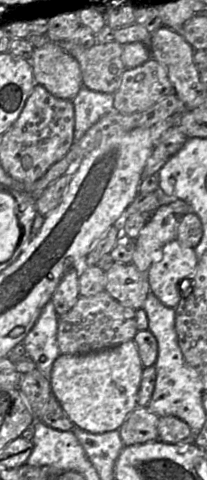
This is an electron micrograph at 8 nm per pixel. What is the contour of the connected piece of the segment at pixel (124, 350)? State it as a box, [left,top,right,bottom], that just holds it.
[51,340,143,434]

